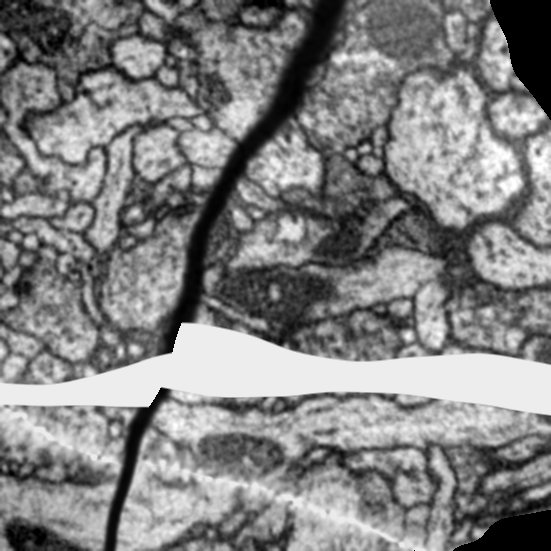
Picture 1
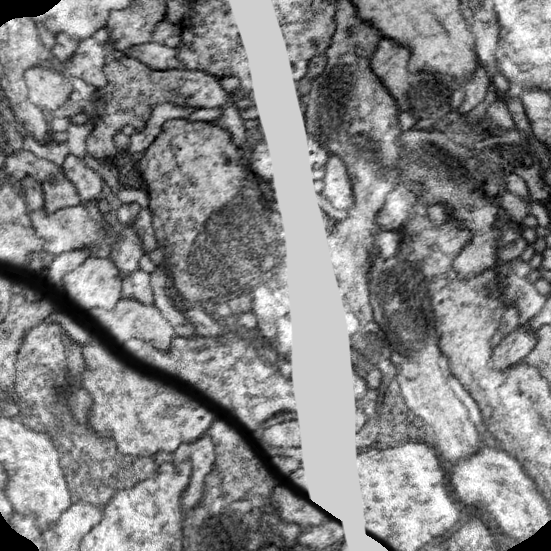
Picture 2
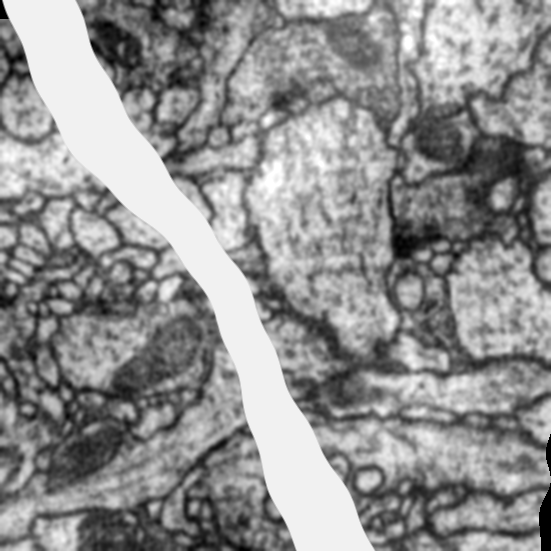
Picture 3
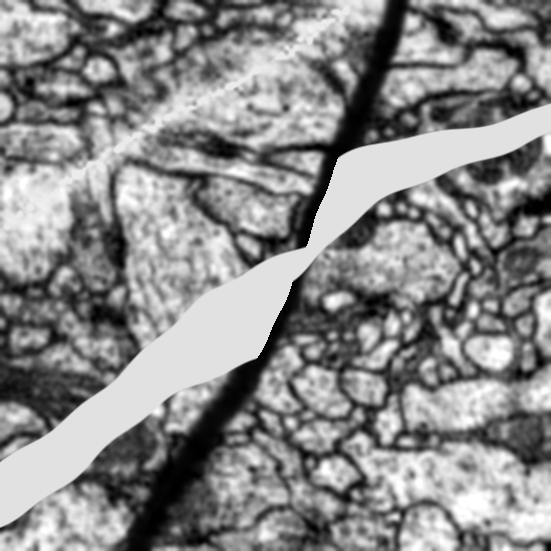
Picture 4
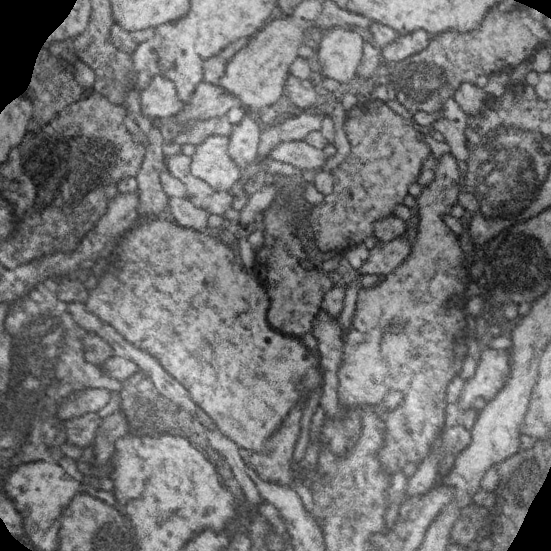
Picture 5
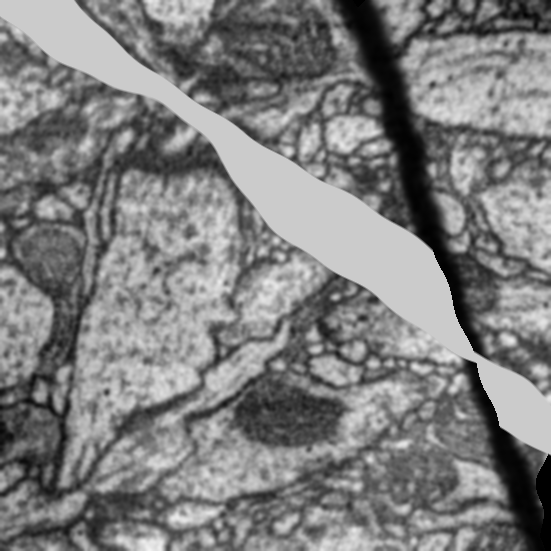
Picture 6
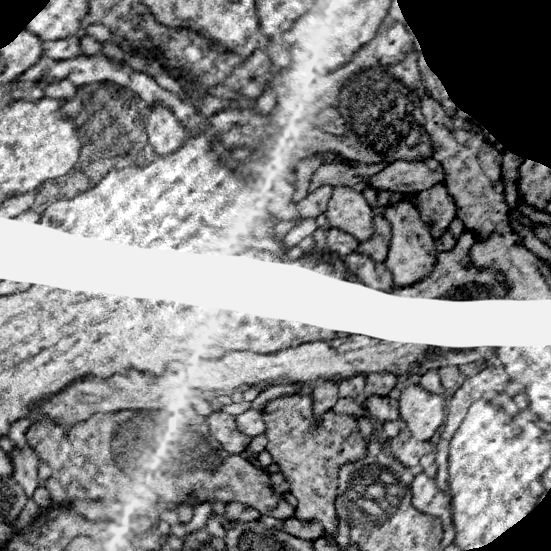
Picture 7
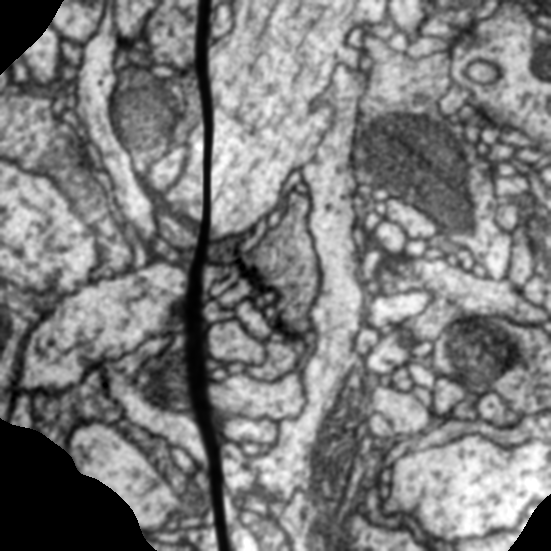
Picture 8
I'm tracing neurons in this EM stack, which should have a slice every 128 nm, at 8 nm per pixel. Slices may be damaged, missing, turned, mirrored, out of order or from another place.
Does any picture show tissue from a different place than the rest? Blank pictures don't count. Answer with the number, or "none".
none

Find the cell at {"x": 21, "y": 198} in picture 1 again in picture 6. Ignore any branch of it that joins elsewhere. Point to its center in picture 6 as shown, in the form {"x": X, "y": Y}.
{"x": 295, "y": 38}

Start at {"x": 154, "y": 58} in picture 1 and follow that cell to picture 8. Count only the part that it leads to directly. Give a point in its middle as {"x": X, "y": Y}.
{"x": 263, "y": 432}

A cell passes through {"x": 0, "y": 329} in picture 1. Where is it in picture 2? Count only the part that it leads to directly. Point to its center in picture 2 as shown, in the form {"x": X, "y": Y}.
{"x": 153, "y": 53}

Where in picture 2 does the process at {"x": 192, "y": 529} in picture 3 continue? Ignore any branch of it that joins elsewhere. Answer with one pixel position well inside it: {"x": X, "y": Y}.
{"x": 397, "y": 207}

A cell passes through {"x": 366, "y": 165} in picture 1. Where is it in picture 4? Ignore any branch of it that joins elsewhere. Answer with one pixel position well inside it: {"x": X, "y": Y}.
{"x": 66, "y": 281}

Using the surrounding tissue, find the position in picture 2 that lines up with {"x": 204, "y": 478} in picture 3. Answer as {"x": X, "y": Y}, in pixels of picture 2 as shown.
{"x": 410, "y": 201}

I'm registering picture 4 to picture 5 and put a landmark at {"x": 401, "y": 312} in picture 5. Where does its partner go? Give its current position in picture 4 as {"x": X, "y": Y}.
{"x": 327, "y": 130}

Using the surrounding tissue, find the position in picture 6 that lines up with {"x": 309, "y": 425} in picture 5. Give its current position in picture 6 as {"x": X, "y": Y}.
{"x": 134, "y": 399}

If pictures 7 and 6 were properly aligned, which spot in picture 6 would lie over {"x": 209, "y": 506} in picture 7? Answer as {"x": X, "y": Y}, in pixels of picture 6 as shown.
{"x": 397, "y": 435}

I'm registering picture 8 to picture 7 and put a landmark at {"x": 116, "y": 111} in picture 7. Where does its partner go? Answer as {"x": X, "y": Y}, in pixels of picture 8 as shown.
{"x": 139, "y": 125}

